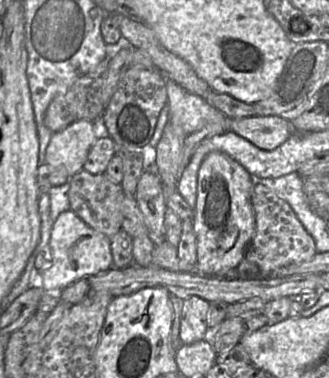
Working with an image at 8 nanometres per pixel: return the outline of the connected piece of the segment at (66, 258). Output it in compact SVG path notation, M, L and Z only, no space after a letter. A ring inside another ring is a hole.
M72 210L59 214L53 222L49 239L51 263L40 272L45 293L57 293L84 276L105 271L113 265L111 238L87 225Z

